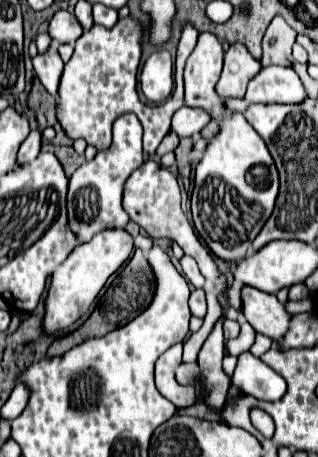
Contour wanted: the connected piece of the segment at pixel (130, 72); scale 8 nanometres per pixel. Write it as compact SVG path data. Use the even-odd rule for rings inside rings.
M132 16L118 20L114 28L96 26L90 32L84 32L76 40L74 54L70 62L64 66L64 74L60 80L60 110L58 120L66 134L76 140L84 138L88 144L98 150L106 150L112 144L112 124L124 112L134 112L144 126L144 152L154 156L162 138L170 132L170 120L176 110L184 105L184 62L196 46L199 32L192 24L182 26L182 35L177 47L174 62L174 81L176 90L158 106L148 106L138 100L136 92L136 70L138 60L142 58L142 38L144 26Z

